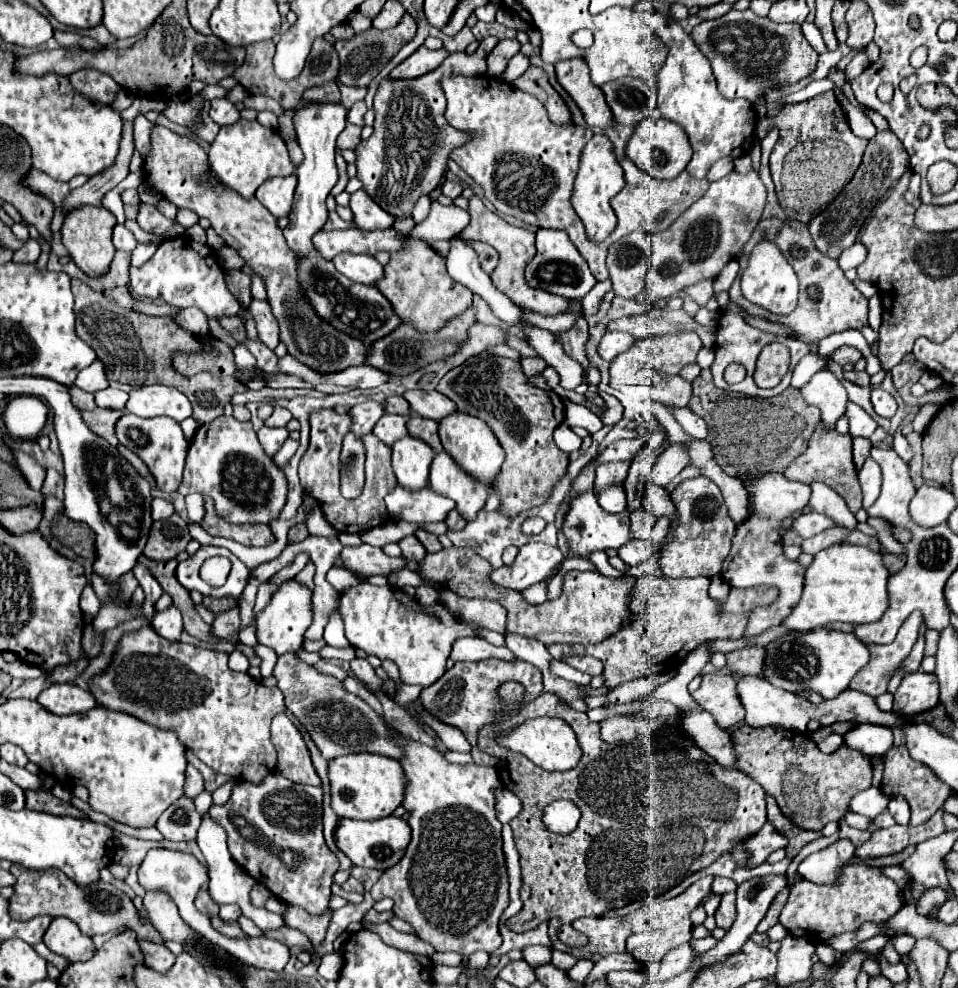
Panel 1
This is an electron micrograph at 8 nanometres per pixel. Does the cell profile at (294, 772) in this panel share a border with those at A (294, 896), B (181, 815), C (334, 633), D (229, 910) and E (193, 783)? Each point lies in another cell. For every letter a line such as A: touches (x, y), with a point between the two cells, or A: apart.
A: touches (296, 781)
B: apart
C: apart
D: apart
E: apart

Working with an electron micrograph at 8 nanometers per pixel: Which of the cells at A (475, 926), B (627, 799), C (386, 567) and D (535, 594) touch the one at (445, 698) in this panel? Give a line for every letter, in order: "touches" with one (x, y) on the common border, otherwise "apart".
A: touches (485, 765)
B: touches (484, 751)
C: apart
D: apart

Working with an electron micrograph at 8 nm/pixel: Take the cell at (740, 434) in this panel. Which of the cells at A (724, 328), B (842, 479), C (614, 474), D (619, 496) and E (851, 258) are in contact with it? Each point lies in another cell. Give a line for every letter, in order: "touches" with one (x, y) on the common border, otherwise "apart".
A: touches (743, 394)
B: touches (804, 451)
C: apart
D: apart
E: apart

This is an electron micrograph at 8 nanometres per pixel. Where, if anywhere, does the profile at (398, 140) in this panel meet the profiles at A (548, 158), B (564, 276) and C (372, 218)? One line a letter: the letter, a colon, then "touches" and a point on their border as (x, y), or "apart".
A: touches (446, 105)
B: apart
C: touches (379, 205)

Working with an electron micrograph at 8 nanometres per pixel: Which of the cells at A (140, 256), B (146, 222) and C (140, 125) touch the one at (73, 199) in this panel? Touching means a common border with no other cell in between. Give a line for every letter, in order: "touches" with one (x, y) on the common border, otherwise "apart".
A: apart
B: apart
C: touches (132, 134)

